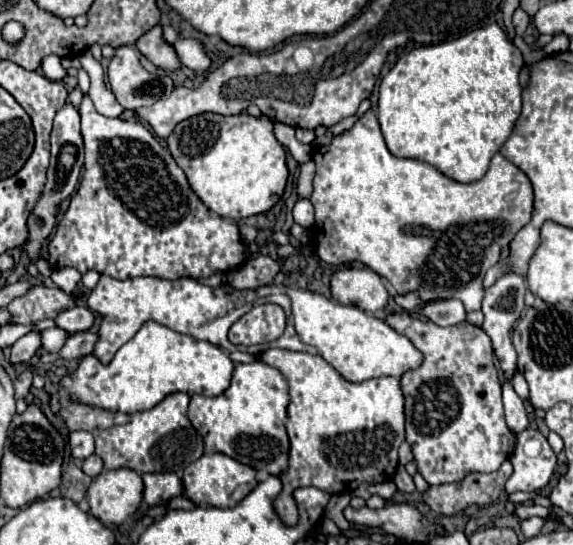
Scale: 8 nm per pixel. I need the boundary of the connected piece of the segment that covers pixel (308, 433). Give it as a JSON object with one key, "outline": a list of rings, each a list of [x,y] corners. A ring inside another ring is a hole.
{"outline":[[[268,349],[260,359],[278,369],[290,385],[286,421],[290,437],[290,469],[282,475],[284,487],[296,489],[316,485],[326,493],[344,493],[354,491],[366,481],[382,483],[394,477],[398,467],[398,447],[404,441],[404,395],[396,377],[350,383],[320,355],[286,349]]]}

